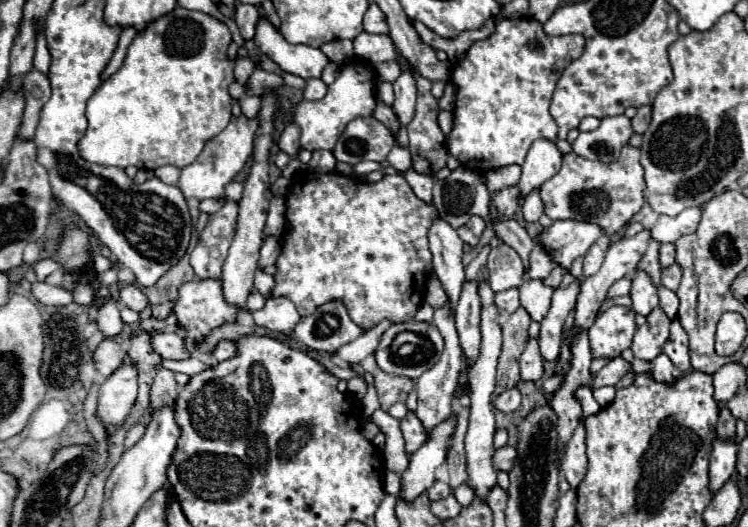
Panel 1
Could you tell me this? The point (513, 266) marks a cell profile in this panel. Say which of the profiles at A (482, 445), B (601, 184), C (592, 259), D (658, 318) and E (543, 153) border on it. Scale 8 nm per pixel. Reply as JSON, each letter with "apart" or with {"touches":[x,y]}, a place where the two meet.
{"A":{"touches":[488,280]},"B":"apart","C":"apart","D":"apart","E":"apart"}

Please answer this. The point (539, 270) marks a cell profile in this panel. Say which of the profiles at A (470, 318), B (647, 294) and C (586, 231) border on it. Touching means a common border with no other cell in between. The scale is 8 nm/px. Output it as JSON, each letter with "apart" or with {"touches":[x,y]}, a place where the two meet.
{"A":"apart","B":"apart","C":{"touches":[547,252]}}

